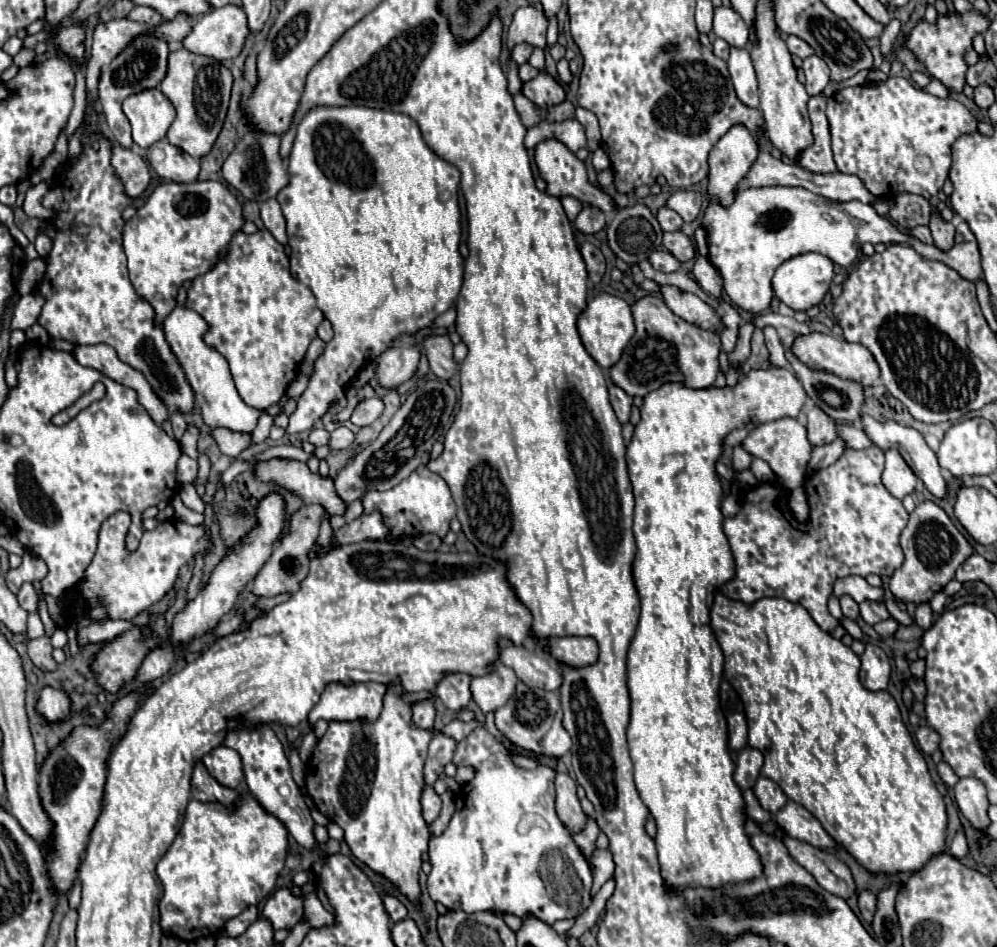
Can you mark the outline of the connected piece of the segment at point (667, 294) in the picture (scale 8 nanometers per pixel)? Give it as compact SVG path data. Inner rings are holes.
M673 285L661 287L661 293L663 293L663 299L665 299L667 307L675 315L685 319L687 323L691 323L695 327L701 327L701 329L707 329L707 331L711 331L711 329L715 331L719 327L721 321L719 321L719 315L715 313L715 309L709 307L697 295L683 293L677 287L673 287Z

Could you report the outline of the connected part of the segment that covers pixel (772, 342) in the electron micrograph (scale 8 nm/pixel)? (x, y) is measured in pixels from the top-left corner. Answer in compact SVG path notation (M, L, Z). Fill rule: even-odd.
M763 327L763 333L765 333L765 343L767 343L767 349L769 349L769 355L771 355L771 363L779 365L779 367L787 365L785 351L783 351L783 347L779 343L775 327Z

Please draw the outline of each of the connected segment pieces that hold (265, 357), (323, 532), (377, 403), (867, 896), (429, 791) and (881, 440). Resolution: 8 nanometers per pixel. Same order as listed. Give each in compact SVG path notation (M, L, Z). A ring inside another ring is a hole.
M241 231L235 233L217 263L207 273L193 279L193 285L187 291L185 307L197 311L207 321L209 329L203 337L205 343L227 359L241 399L255 409L267 409L285 395L287 387L299 373L299 365L309 343L317 337L319 323L325 319L317 309L309 287L291 277L289 257L285 255L283 245L275 241L269 231L257 231L253 235L245 235Z
M323 515L321 527L319 527L319 541L317 541L317 543L321 545L319 555L329 551L329 545L331 545L331 533L333 533L333 529L331 529L331 525L329 525L329 515Z
M373 397L373 399L365 399L361 403L357 403L353 415L351 415L351 421L355 425L371 425L383 411L383 401Z
M869 891L859 893L859 909L861 909L861 915L863 915L865 923L871 923L873 915L877 911L877 897L873 893L869 893Z
M425 785L423 795L421 795L421 805L423 805L423 817L427 823L431 823L439 811L441 811L441 797L435 793L431 785Z
M863 415L863 425L865 425L865 433L869 435L869 439L883 451L887 449L897 449L901 453L901 457L907 461L907 465L913 469L913 473L917 477L921 477L921 481L925 483L925 487L929 489L929 493L937 499L945 499L947 497L947 485L945 485L945 479L941 475L941 467L937 463L937 455L929 449L929 445L925 443L923 435L911 427L903 427L895 421L887 421L887 423L879 423L875 421L873 417L869 415Z

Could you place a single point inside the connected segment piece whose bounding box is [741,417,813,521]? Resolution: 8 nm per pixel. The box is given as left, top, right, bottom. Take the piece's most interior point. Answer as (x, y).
(783, 444)

